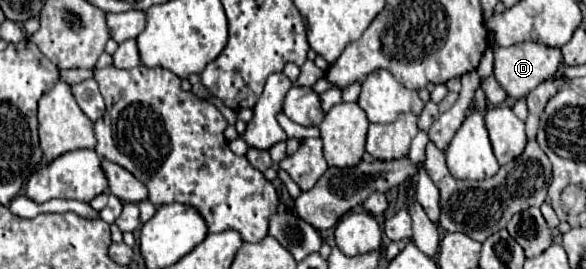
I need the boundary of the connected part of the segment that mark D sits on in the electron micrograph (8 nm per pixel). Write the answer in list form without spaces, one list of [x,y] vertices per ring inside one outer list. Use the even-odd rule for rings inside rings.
[[[520,42],[514,46],[500,46],[496,50],[494,60],[494,78],[506,88],[512,100],[526,96],[538,84],[542,84],[548,76],[552,76],[562,62],[562,52],[558,48],[550,48],[540,42]]]

